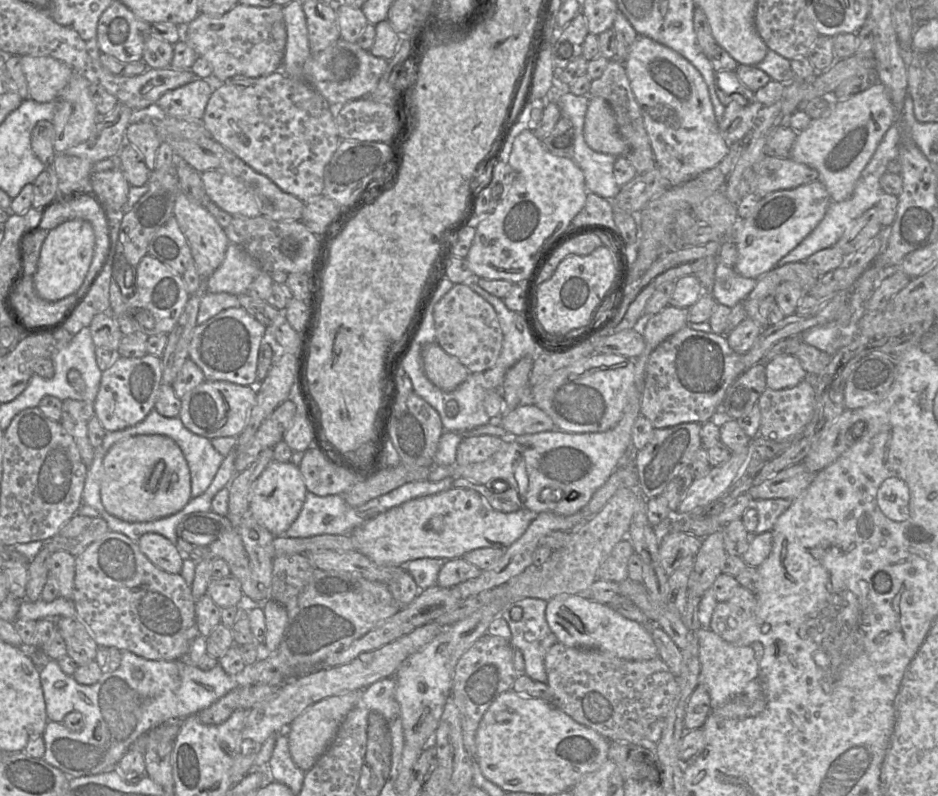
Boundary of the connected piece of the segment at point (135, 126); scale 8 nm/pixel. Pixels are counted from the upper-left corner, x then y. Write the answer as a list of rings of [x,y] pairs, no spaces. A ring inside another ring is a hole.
[[[132,122],[126,129],[126,142],[133,145],[144,157],[149,171],[155,169],[156,152],[161,139],[149,122]]]

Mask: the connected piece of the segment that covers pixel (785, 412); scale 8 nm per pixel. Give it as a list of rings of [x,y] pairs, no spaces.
[[[805,379],[792,388],[772,390],[766,388],[758,400],[760,408],[759,436],[774,442],[783,442],[797,435],[811,421],[816,401],[816,390]]]

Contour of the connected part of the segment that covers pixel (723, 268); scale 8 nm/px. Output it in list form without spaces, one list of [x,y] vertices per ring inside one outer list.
[[[717,262],[711,295],[717,303],[733,308],[747,298],[756,284],[757,279],[743,277],[733,267]]]

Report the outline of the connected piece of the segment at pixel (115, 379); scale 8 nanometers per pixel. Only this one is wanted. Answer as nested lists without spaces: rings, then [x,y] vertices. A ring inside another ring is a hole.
[[[149,353],[142,358],[125,358],[117,355],[109,368],[102,372],[99,391],[93,402],[95,416],[106,432],[134,426],[155,409],[161,384],[161,358]]]

